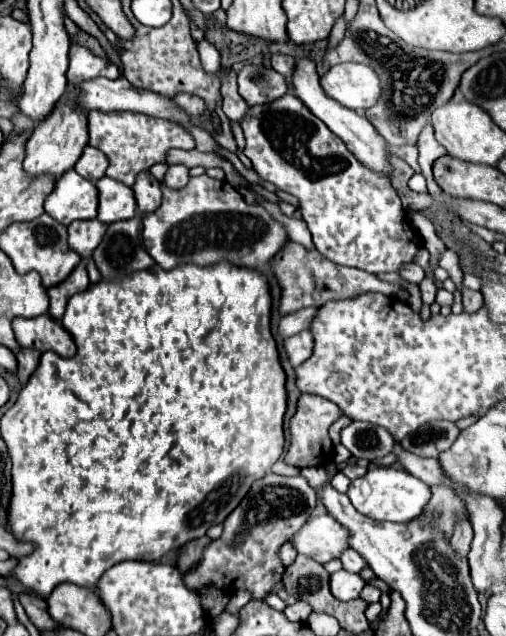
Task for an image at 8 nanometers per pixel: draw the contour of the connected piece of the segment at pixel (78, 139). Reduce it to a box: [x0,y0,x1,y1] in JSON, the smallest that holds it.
[24,89,88,179]

